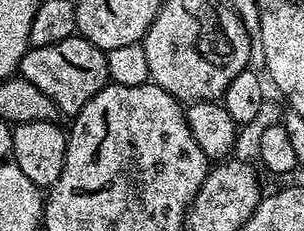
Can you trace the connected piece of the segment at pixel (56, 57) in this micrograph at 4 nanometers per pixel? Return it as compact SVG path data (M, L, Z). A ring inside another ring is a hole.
M73 35L62 39L62 43L54 43L50 47L29 48L28 54L20 60L19 76L25 77L42 95L56 103L61 114L75 115L109 84L106 67L107 52L100 49L86 38Z

